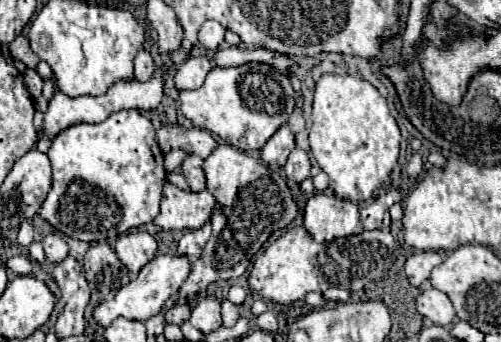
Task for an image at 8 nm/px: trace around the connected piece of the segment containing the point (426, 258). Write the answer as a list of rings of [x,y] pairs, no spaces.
[[[433,250],[409,256],[407,262],[405,262],[405,274],[407,274],[409,284],[411,286],[421,286],[421,282],[425,282],[429,278],[431,270],[441,262],[443,262],[443,258]]]

